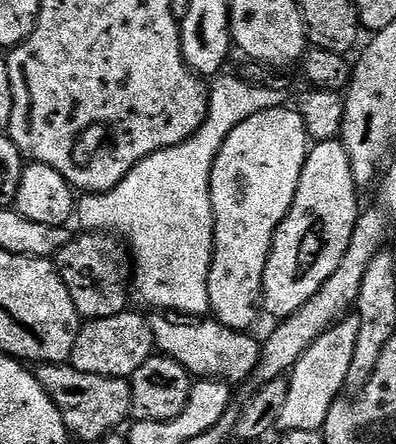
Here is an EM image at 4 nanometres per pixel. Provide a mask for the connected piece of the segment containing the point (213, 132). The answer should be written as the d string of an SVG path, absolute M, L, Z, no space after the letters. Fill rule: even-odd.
M229 74L221 75L219 79L211 85L208 113L202 122L202 126L189 140L182 142L178 146L170 146L166 150L158 150L154 154L150 154L145 160L138 162L138 166L134 166L134 170L130 170L130 174L128 174L114 190L110 190L109 192L89 192L81 195L79 199L77 199L74 213L75 223L80 223L82 226L81 229L83 229L84 232L107 232L109 234L115 234L121 237L125 244L130 246L130 255L134 261L134 276L137 281L140 279L140 296L146 303L153 304L153 306L156 307L153 309L163 310L168 314L179 314L184 318L200 318L209 311L208 275L210 274L210 266L212 265L212 243L214 242L214 226L216 225L216 219L212 213L210 178L212 177L214 162L222 150L222 142L226 142L230 130L234 130L234 126L242 126L242 122L246 122L246 118L250 118L253 114L261 112L262 110L281 107L281 105L285 103L284 96L280 92L271 92L268 88L255 88L254 85L247 84L246 81L239 80L236 76L228 75Z

